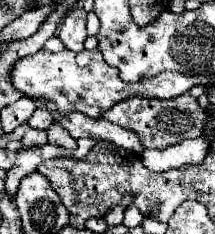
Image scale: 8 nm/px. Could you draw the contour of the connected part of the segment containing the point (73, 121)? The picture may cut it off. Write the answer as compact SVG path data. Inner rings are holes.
M34 98L36 108L48 108L52 114L52 120L58 122L64 130L68 130L68 134L78 140L78 138L98 138L104 142L112 142L120 148L132 150L136 154L144 152L144 146L140 146L140 138L136 138L134 134L130 134L130 130L124 130L116 124L110 124L104 118L90 118L86 114L80 114L78 110L62 116L56 108L56 104L52 100L46 98Z

